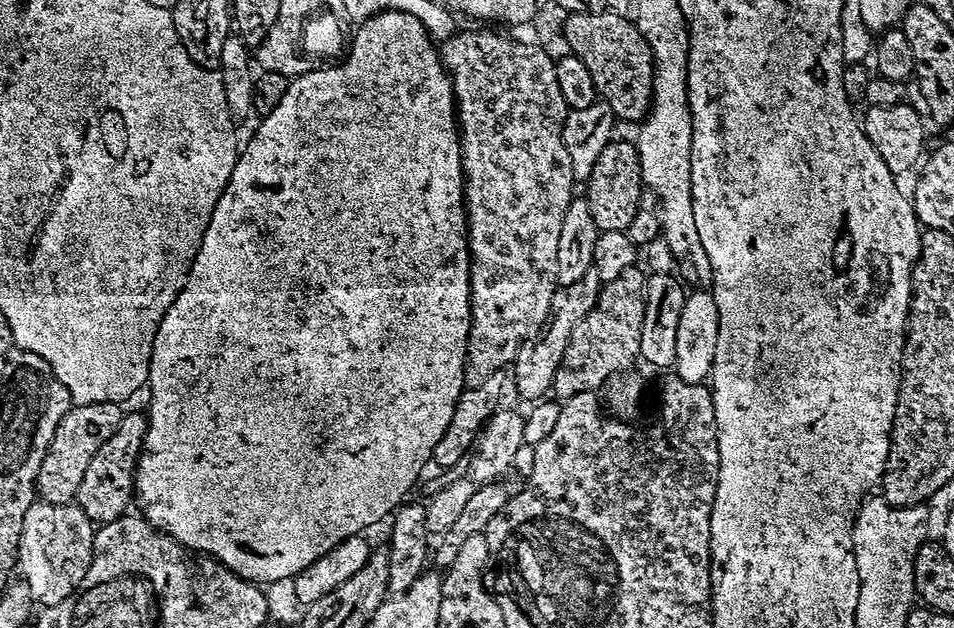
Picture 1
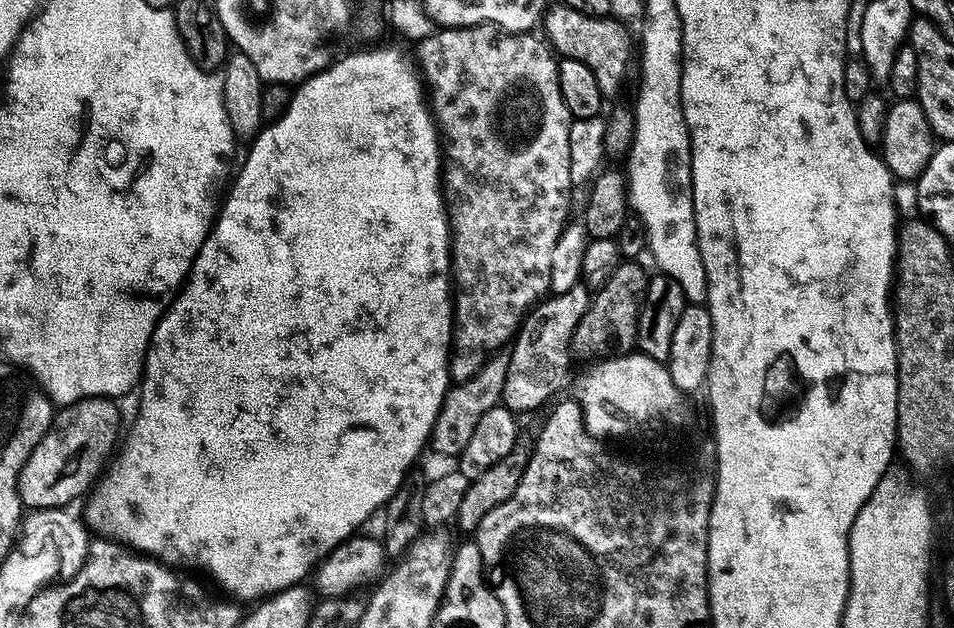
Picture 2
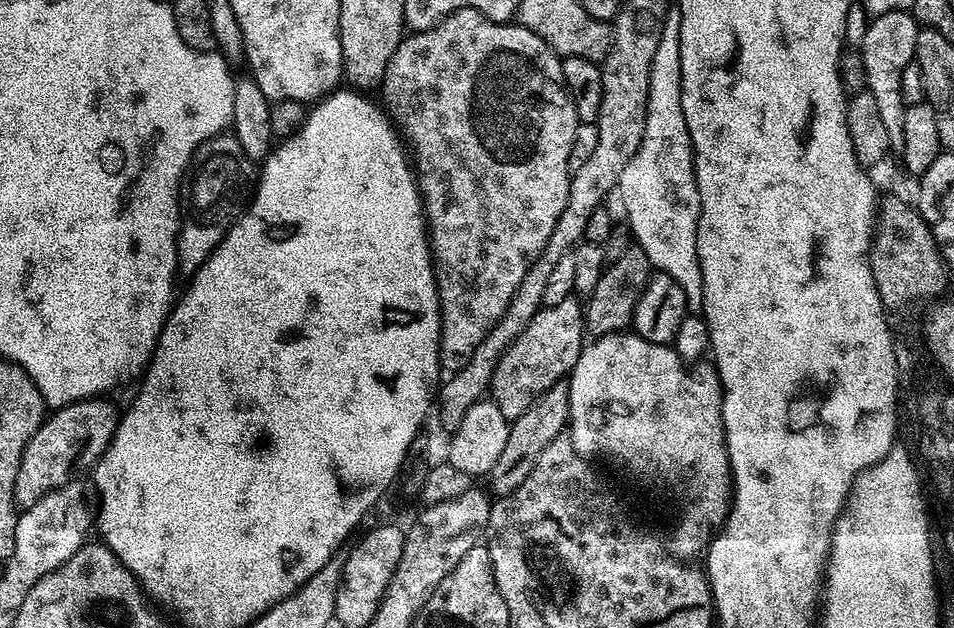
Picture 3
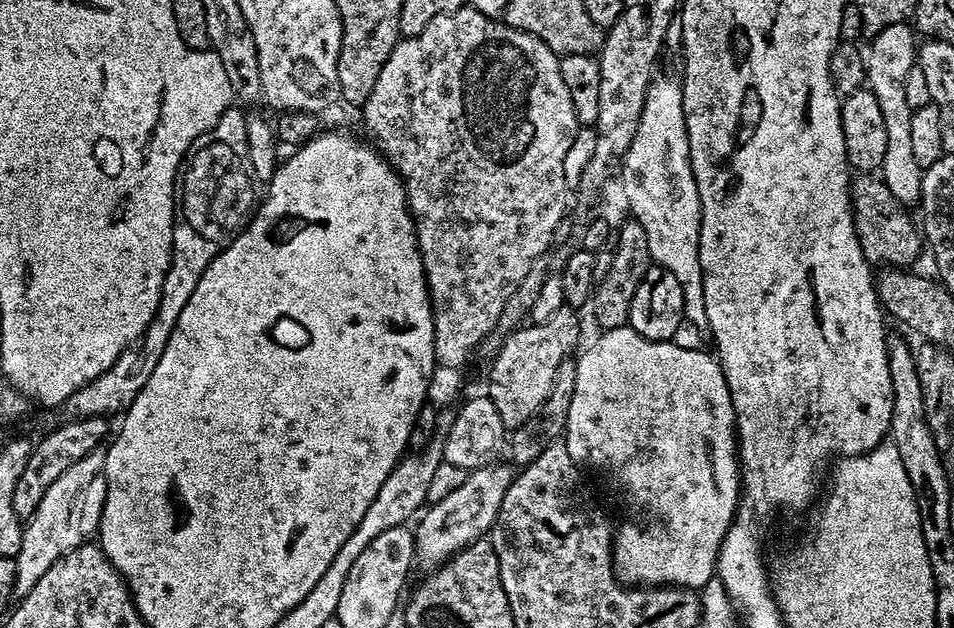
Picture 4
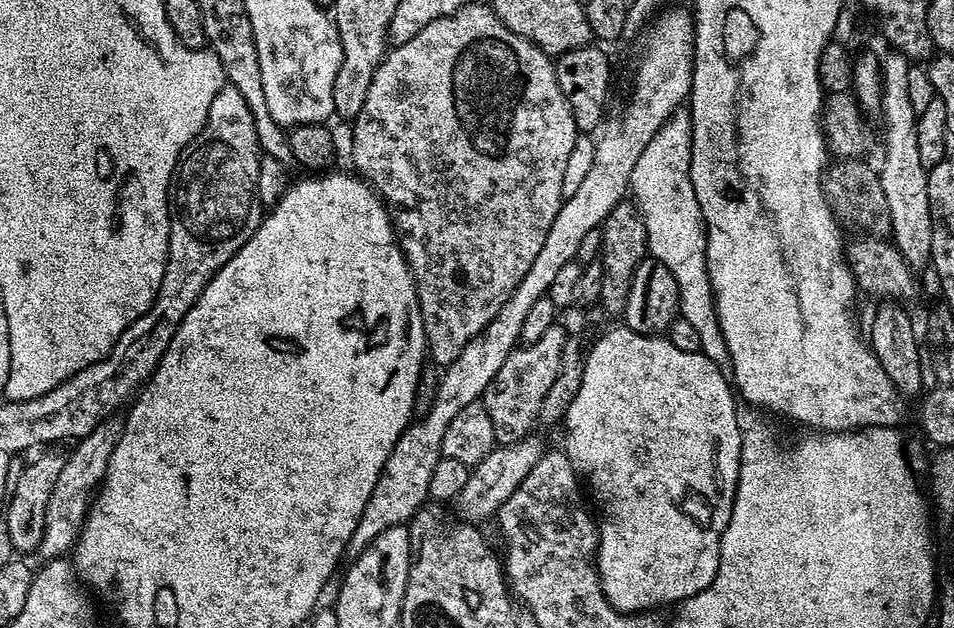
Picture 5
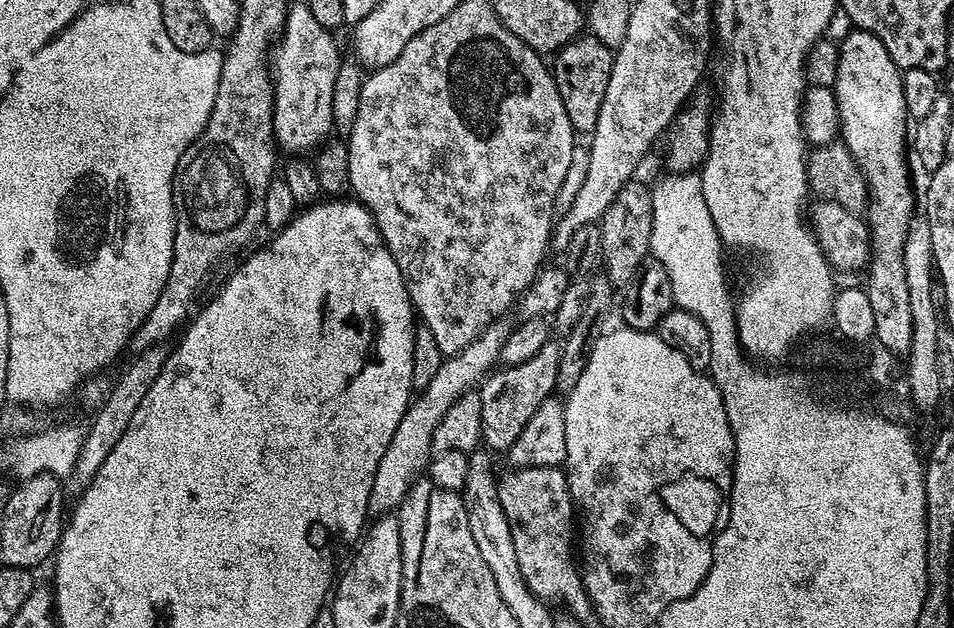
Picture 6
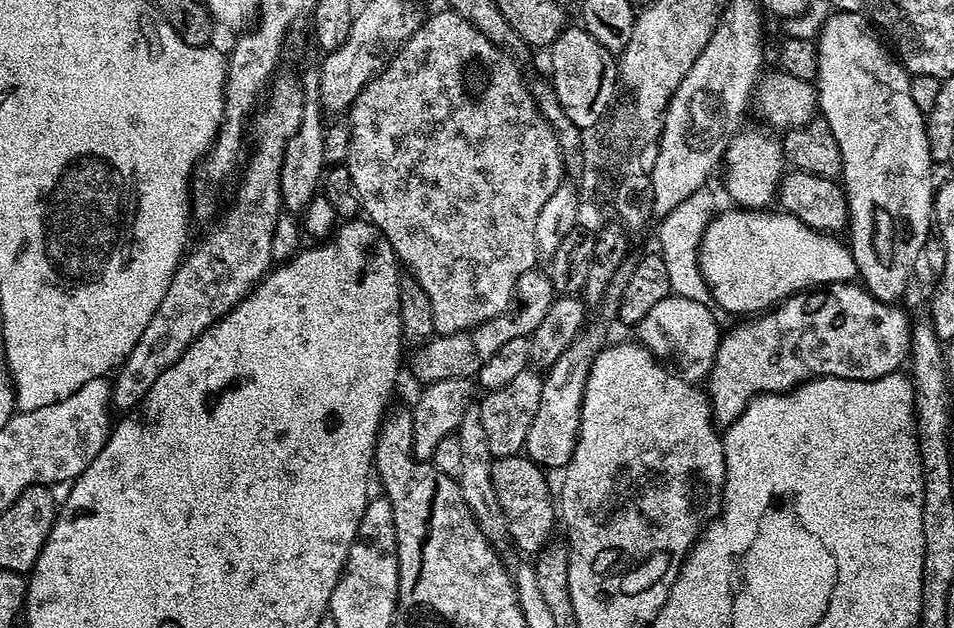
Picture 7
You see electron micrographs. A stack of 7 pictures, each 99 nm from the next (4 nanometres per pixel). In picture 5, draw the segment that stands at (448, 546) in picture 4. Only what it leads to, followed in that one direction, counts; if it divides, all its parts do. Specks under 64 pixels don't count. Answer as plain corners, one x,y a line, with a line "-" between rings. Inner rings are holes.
529,434
524,439
519,440
517,444
505,444
492,449
482,462
478,462
468,473
466,486
462,486
460,495
454,501
454,507
457,508
459,519
464,522
481,522
487,516
495,517
499,513
500,507
522,486
522,478
538,466
538,462
543,458
546,451
546,445
536,437
536,434

